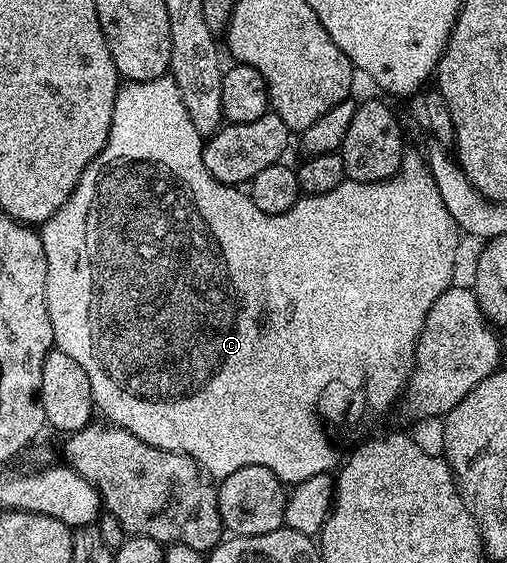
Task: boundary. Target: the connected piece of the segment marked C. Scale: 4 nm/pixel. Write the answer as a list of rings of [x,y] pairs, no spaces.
[[[167,76],[156,80],[148,80],[147,82],[126,82],[119,89],[114,101],[108,140],[104,144],[104,148],[90,161],[88,168],[84,168],[84,172],[80,176],[72,196],[68,196],[66,203],[47,222],[41,223],[40,226],[46,267],[48,268],[46,307],[48,308],[48,316],[54,333],[54,346],[68,356],[72,356],[72,360],[76,360],[76,364],[80,364],[80,368],[84,368],[85,374],[88,375],[88,384],[92,384],[95,407],[100,411],[100,414],[106,417],[103,419],[107,423],[119,426],[121,430],[132,432],[132,436],[136,436],[149,446],[155,446],[168,452],[188,455],[197,466],[202,467],[203,471],[211,479],[221,480],[227,478],[232,476],[232,472],[237,472],[239,468],[248,468],[249,466],[268,468],[283,484],[297,484],[308,480],[308,476],[330,474],[339,465],[340,457],[338,458],[338,450],[334,447],[333,440],[330,439],[329,428],[331,429],[331,427],[328,425],[327,419],[323,418],[316,408],[318,394],[322,394],[322,386],[354,386],[354,390],[358,390],[358,398],[370,398],[370,406],[378,406],[378,410],[382,415],[387,413],[387,410],[382,407],[382,402],[387,402],[390,407],[393,407],[399,401],[400,395],[396,393],[396,386],[390,386],[390,384],[396,382],[398,376],[404,376],[404,372],[400,374],[400,368],[404,370],[406,366],[408,368],[414,367],[416,344],[418,343],[420,332],[424,328],[424,320],[428,316],[428,308],[432,308],[432,304],[436,304],[436,296],[440,296],[440,292],[447,290],[455,281],[454,265],[458,262],[460,231],[457,224],[452,220],[452,216],[448,213],[448,208],[444,208],[444,200],[440,200],[440,192],[436,192],[436,182],[432,180],[430,169],[426,167],[425,157],[421,153],[403,153],[402,166],[397,174],[389,178],[387,182],[351,182],[347,180],[341,182],[336,188],[332,188],[332,192],[307,194],[299,197],[298,202],[292,204],[292,208],[288,212],[269,214],[268,212],[260,212],[260,208],[256,208],[256,204],[252,204],[249,193],[245,189],[226,186],[223,182],[211,176],[208,168],[204,168],[204,160],[202,159],[203,145],[204,136],[200,132],[196,132],[196,124],[192,124],[192,116],[188,116],[188,108],[184,108],[184,100],[180,96],[180,88],[174,83],[173,77]]]

